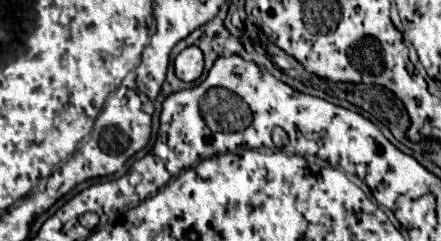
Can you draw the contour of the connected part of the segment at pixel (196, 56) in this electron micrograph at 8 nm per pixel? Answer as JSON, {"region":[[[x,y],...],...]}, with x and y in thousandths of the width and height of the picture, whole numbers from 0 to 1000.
{"region":[[[426,191],[422,207],[413,207],[399,232],[395,257],[395,290],[399,315],[417,340],[440,340],[458,315],[463,290],[463,241],[458,241],[458,207],[449,191]]]}

